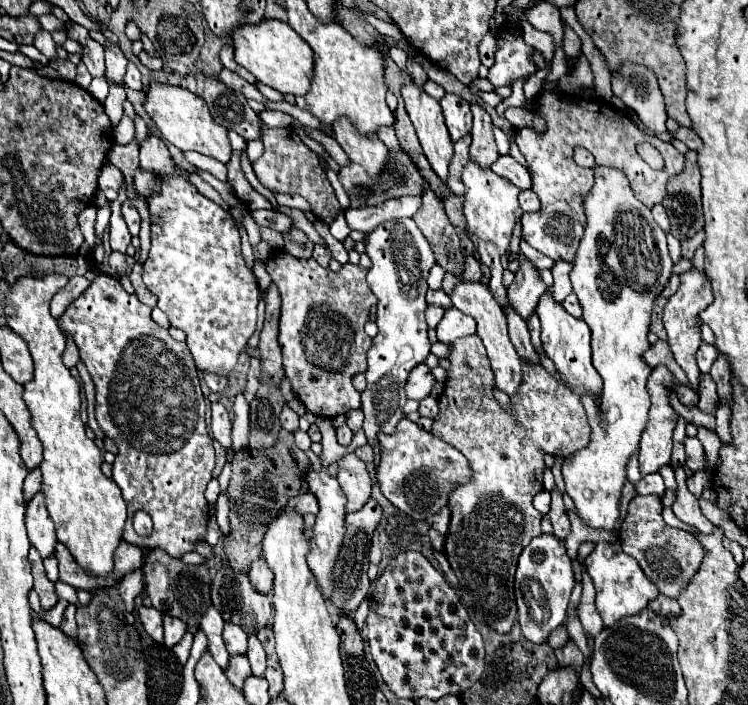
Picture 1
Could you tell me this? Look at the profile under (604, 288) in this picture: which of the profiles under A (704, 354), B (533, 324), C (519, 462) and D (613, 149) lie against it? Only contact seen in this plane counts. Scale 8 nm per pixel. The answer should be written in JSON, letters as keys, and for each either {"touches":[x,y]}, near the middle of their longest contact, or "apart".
{"A":"apart","B":"apart","C":{"touches":[583,405]},"D":{"touches":[585,215]}}

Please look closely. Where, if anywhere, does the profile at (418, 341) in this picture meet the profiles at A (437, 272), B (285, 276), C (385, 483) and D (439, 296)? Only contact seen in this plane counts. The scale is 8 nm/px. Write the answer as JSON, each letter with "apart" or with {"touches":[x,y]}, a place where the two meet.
{"A":{"touches":[428,275]},"B":{"touches":[370,288]},"C":{"touches":[379,444]},"D":{"touches":[425,295]}}

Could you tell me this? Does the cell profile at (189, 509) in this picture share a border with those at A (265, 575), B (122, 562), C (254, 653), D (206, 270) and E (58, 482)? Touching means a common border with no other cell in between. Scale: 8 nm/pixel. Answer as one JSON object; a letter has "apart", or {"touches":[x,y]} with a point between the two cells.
{"A":"apart","B":{"touches":[134,544]},"C":"apart","D":{"touches":[191,355]},"E":{"touches":[125,504]}}

